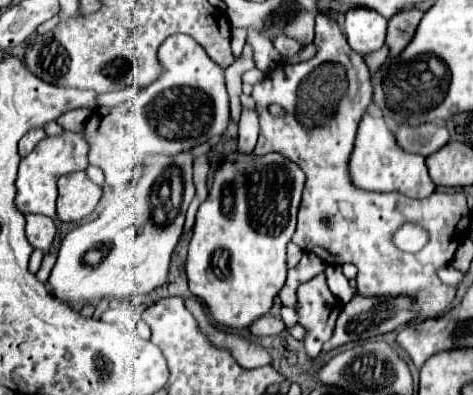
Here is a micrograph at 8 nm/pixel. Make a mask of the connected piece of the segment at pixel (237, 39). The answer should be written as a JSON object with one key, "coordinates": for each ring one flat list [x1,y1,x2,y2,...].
{"coordinates":[[233,29,233,33,231,33,231,51,233,51,235,59,239,59,239,55,243,51,243,45,245,45,245,39,247,39,245,29]]}

